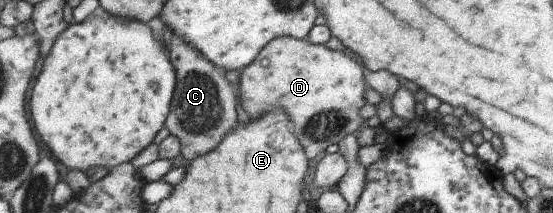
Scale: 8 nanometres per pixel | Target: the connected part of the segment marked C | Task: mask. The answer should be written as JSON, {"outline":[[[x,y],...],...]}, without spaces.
{"outline":[[[176,38],[168,47],[170,65],[174,65],[176,83],[163,127],[180,142],[182,157],[193,160],[212,151],[222,137],[236,125],[236,91],[223,73],[206,61],[191,45]]]}

